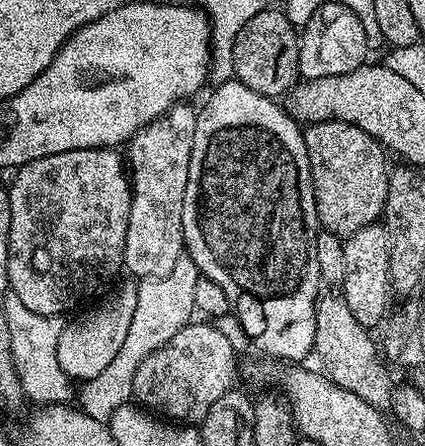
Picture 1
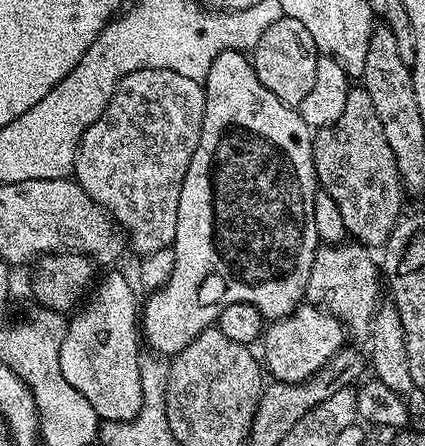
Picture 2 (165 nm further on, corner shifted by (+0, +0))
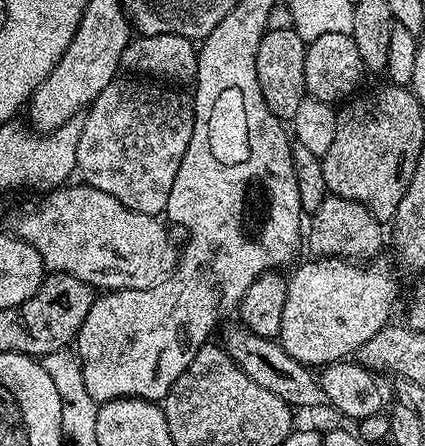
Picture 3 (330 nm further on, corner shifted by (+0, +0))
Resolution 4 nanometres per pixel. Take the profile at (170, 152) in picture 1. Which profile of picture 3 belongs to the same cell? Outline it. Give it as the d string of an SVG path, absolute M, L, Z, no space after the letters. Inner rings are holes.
M118 76L106 86L84 116L75 154L79 175L89 187L118 198L128 209L147 216L161 215L168 207L175 175L185 157L194 128L195 101L170 86L134 76Z

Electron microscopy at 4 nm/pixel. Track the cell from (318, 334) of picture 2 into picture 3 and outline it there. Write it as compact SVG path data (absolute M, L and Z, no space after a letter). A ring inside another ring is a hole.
M311 258L293 276L287 277L288 290L286 292L286 307L282 310L282 330L279 334L279 342L286 350L286 354L290 354L290 358L294 358L298 362L309 366L325 366L327 364L347 361L349 357L356 354L360 347L370 340L378 331L386 327L393 319L392 307L396 304L396 276L392 273L390 265L384 261L384 258L376 258L371 262L353 262L343 258Z

